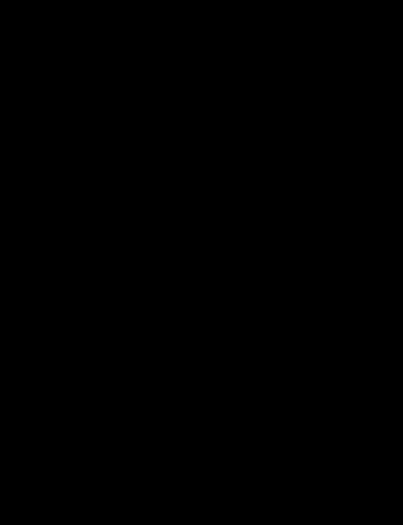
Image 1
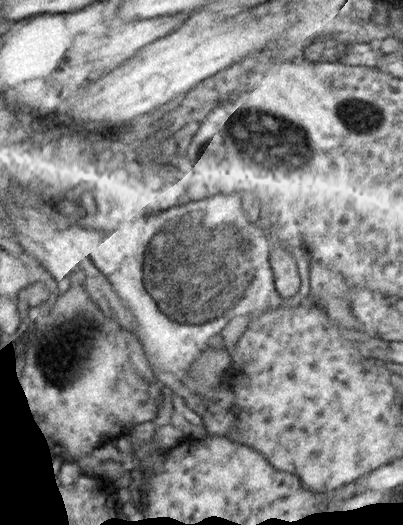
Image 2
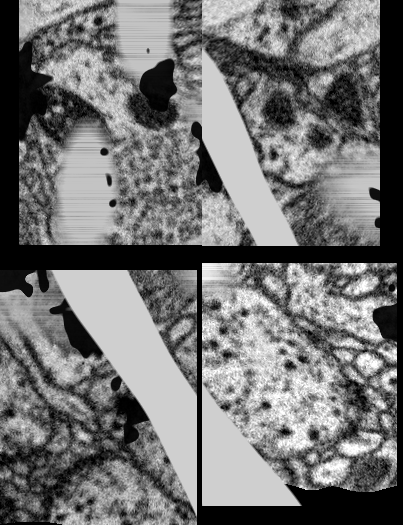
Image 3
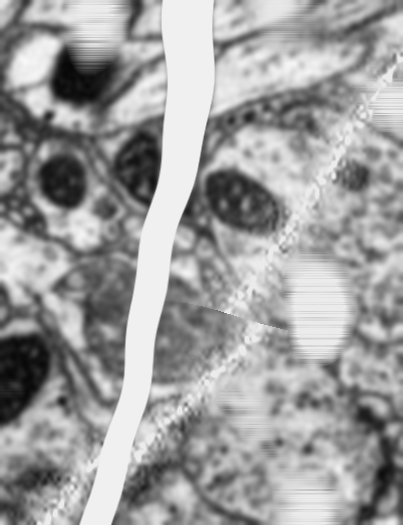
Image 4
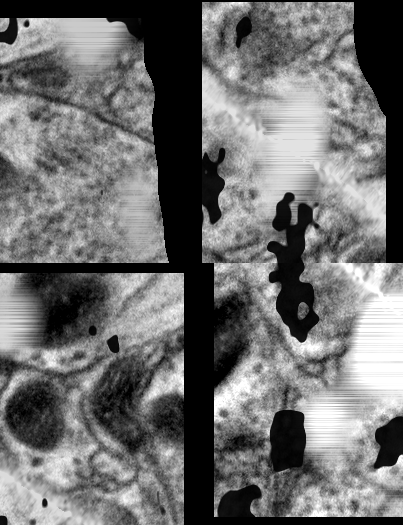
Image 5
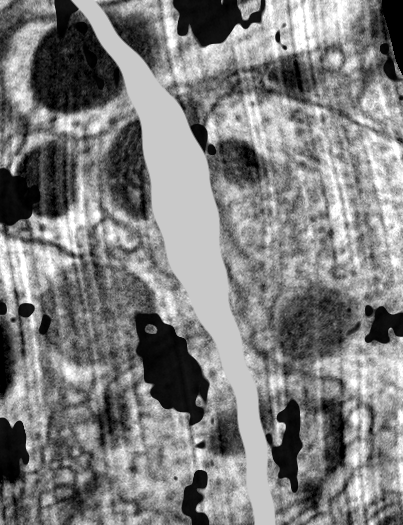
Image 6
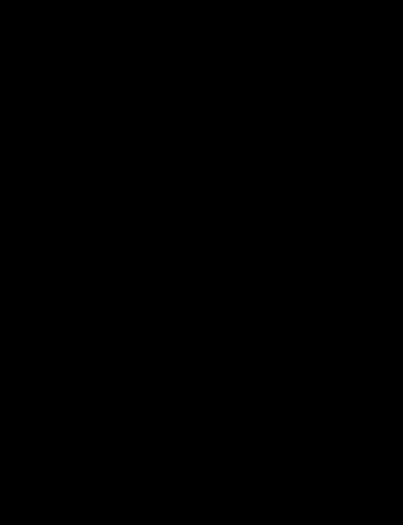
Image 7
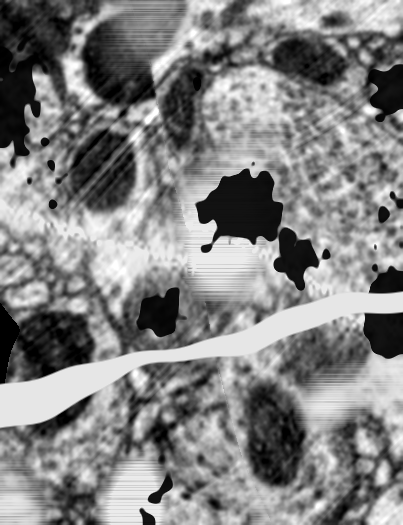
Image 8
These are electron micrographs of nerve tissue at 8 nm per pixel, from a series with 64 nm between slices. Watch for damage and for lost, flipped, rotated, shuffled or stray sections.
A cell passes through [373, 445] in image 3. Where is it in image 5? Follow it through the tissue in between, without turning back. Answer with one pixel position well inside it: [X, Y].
[314, 238]

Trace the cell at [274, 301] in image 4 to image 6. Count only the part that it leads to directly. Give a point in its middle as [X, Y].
[120, 167]

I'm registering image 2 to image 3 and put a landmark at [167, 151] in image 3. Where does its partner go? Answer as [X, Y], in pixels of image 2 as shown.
[375, 159]

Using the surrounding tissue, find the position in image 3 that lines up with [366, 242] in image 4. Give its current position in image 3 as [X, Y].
[173, 172]

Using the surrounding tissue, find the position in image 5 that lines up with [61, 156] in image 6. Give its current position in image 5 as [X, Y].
[51, 391]

